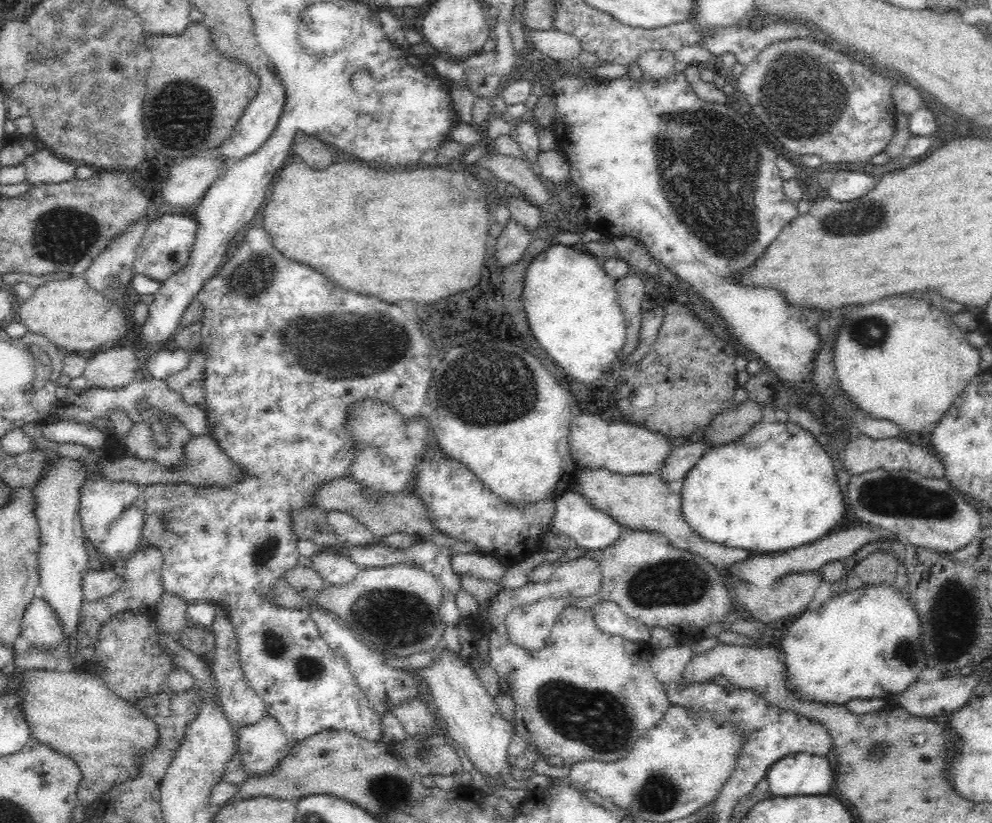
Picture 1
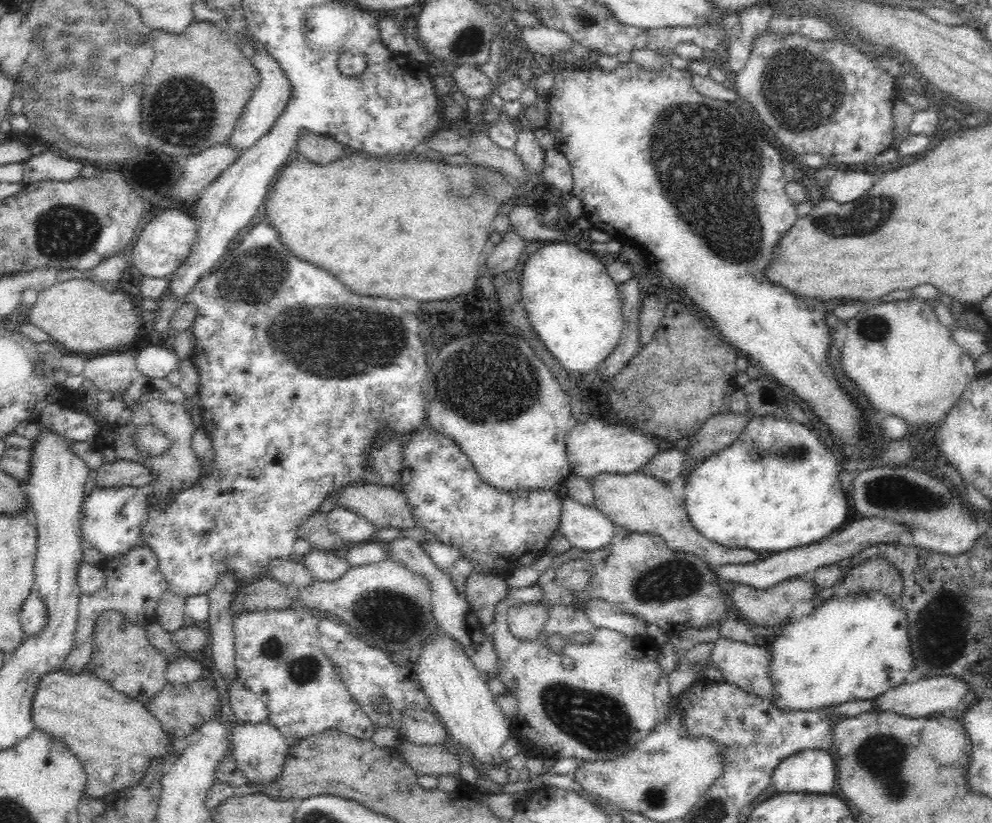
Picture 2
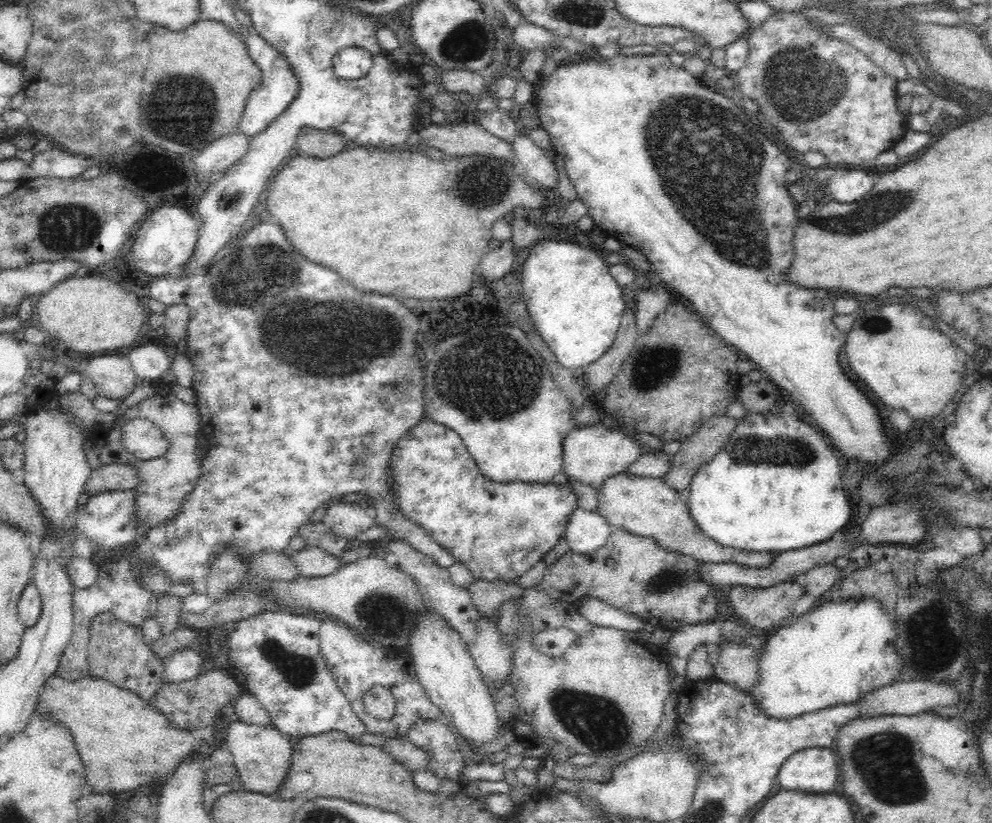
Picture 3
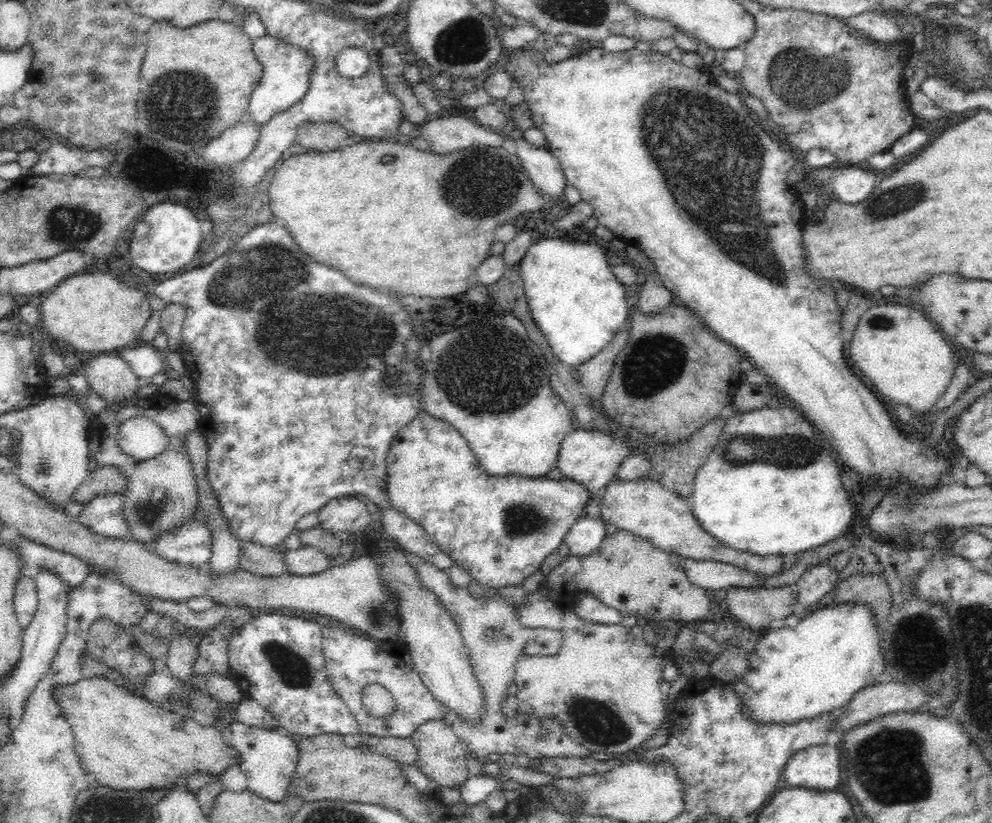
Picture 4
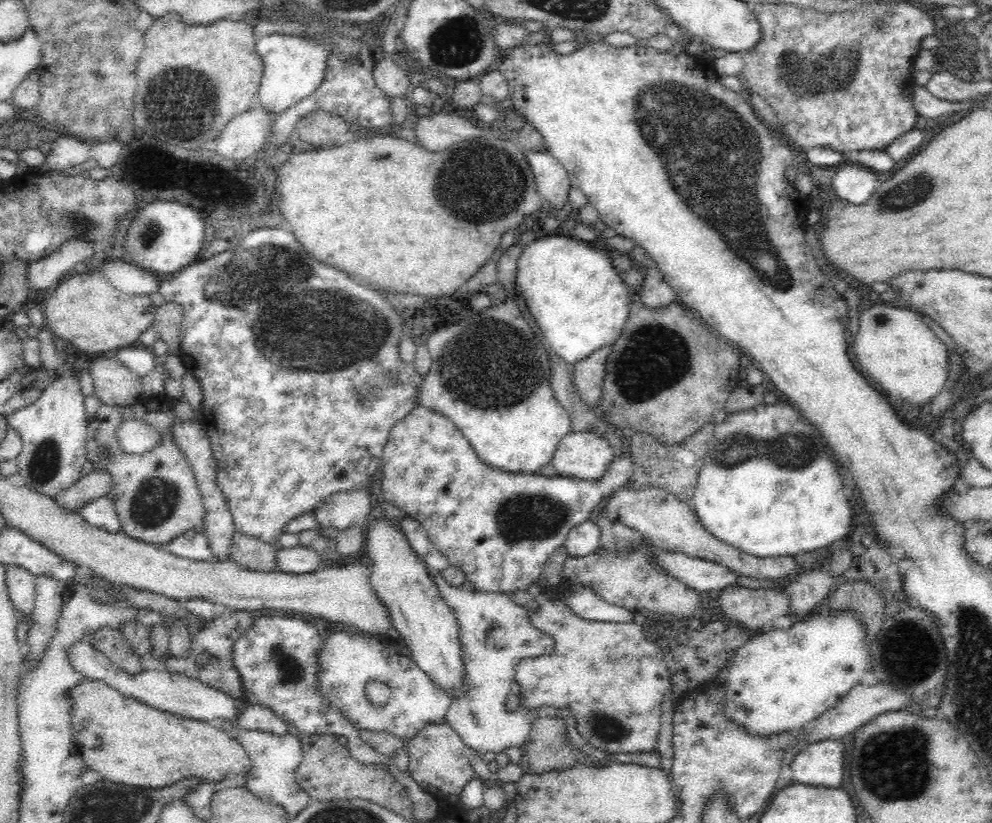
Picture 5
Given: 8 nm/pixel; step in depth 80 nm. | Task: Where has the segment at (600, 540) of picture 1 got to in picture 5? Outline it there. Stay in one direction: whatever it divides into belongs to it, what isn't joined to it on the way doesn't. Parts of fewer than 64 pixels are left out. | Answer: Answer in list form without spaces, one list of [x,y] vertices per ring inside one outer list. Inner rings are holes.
[[[588,519],[572,528],[563,545],[569,556],[583,557],[599,548],[600,537],[600,527]]]

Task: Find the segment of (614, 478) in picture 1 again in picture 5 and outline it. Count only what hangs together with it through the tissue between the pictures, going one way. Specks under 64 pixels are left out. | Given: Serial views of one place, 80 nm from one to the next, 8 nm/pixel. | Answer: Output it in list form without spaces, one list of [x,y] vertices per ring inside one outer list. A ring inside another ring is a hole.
[[[626,484],[616,488],[607,499],[602,514],[610,522],[620,523],[638,531],[646,542],[656,549],[711,560],[724,565],[739,576],[762,578],[762,580],[778,580],[783,576],[796,574],[796,570],[798,570],[798,564],[793,556],[760,558],[723,543],[704,528],[689,502],[678,500],[677,496],[653,484],[646,488],[635,488]]]

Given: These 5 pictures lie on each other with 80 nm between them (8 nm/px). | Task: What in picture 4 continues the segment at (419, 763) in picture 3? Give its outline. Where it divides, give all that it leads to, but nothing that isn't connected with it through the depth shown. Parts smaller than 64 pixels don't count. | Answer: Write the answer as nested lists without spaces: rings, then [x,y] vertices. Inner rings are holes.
[[[367,735],[364,744],[374,752],[398,761],[400,764],[415,765],[418,758],[418,749],[410,737]]]

